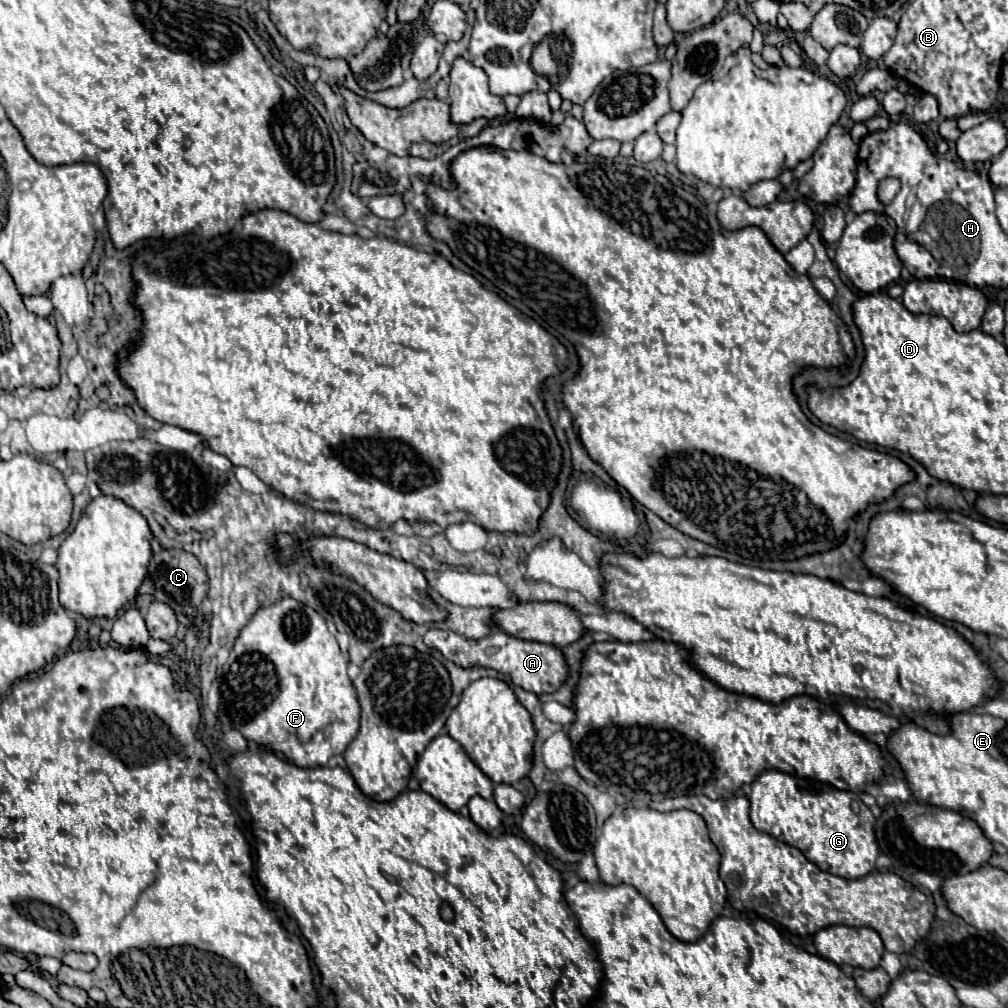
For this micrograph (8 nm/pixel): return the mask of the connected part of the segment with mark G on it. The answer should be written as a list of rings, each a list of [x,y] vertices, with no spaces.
[[[763,771],[753,781],[751,823],[787,845],[797,847],[821,871],[845,879],[859,879],[875,869],[879,847],[875,841],[875,817],[859,799],[859,793],[839,791],[829,783],[795,777],[783,771]]]

